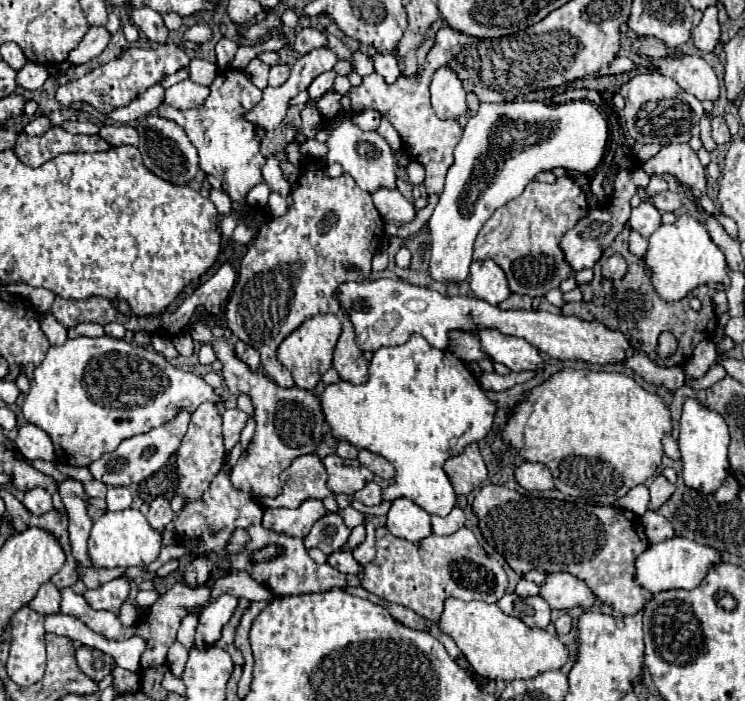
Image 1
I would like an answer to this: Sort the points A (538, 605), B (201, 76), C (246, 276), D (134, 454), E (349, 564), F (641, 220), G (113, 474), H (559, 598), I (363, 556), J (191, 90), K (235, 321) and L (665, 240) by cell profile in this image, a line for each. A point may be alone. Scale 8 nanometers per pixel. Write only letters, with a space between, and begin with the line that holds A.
A
B
C K
D G
E
F
H
I
J
L

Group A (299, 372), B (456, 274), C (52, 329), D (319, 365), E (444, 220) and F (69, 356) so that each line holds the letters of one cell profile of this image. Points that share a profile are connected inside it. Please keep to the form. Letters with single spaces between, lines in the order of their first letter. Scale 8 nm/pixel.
A D
B E
C
F

